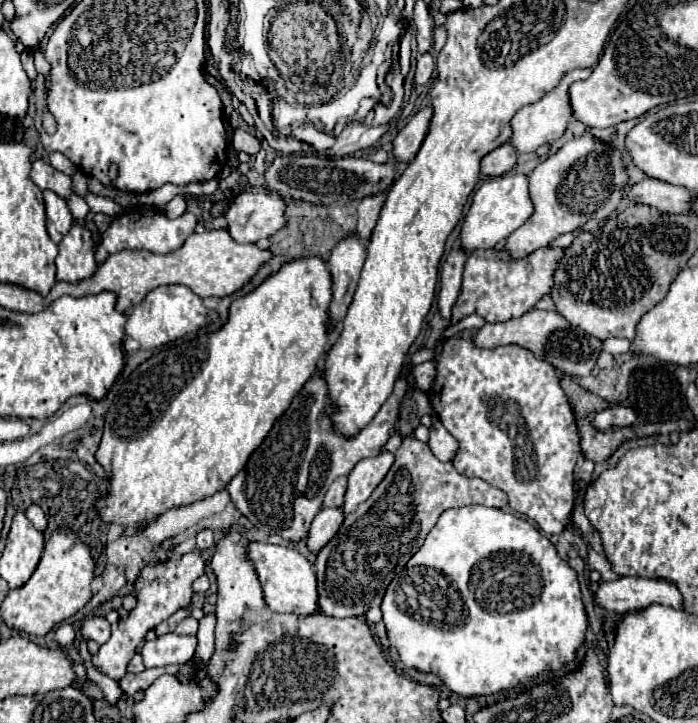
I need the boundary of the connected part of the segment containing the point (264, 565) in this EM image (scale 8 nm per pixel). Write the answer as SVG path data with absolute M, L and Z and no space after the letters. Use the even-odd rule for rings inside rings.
M252 541L246 545L246 557L254 565L254 571L264 591L264 601L272 611L294 613L294 615L312 615L318 611L318 591L316 591L314 569L310 561L304 555L300 555L294 547Z

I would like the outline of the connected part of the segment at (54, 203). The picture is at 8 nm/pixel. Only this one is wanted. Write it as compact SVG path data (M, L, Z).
M50 189L44 191L44 203L46 203L46 229L48 229L48 235L54 243L60 243L62 237L70 231L70 227L74 223L70 207L62 197L58 197Z

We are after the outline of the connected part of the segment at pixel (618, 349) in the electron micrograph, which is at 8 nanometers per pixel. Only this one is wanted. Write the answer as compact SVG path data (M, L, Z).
M610 337L610 339L604 339L604 341L602 341L602 349L608 351L608 353L612 353L612 355L622 355L622 353L628 353L630 341L628 341L628 339Z

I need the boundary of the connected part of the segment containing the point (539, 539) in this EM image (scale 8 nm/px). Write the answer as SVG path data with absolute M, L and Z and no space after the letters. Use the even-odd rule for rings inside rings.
M466 505L466 507L458 507L458 509L448 509L440 515L438 523L428 533L424 545L406 563L404 573L398 575L388 585L386 595L382 599L382 613L384 613L386 631L388 631L388 641L400 653L400 661L406 667L438 675L450 691L454 691L458 695L466 695L466 697L470 697L470 695L494 695L494 693L512 689L520 683L528 683L544 671L562 669L562 665L576 659L578 649L586 641L586 629L588 629L588 615L586 615L586 607L584 607L584 601L582 601L578 575L556 553L556 547L534 525L530 525L526 519L520 519L512 513L504 513L502 509L490 509L490 507L484 507L484 505ZM492 557L500 557L500 563L496 563ZM498 603L500 603L500 613L496 609Z

